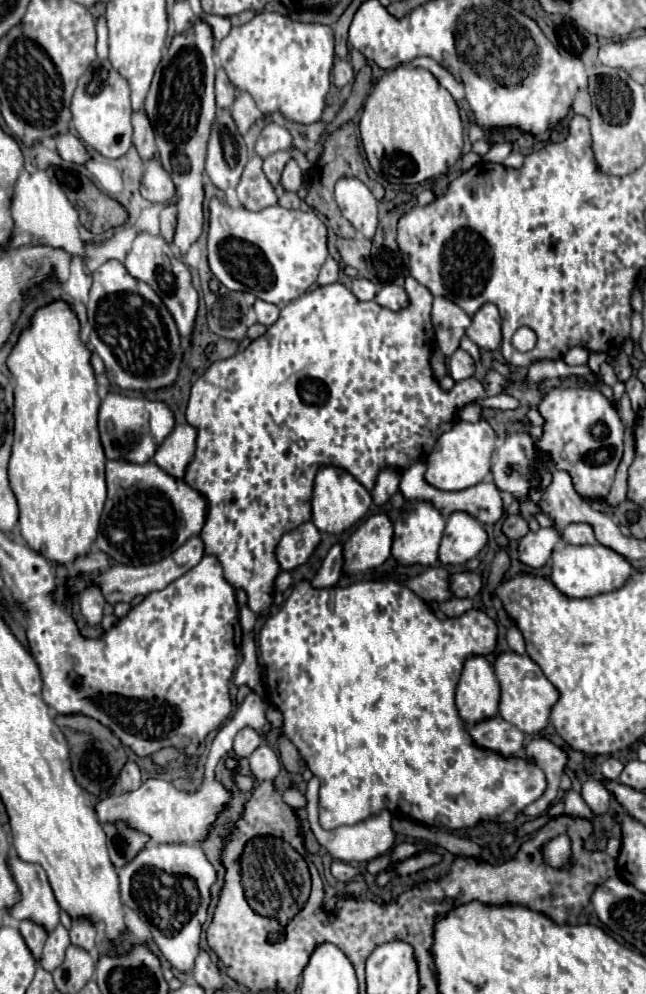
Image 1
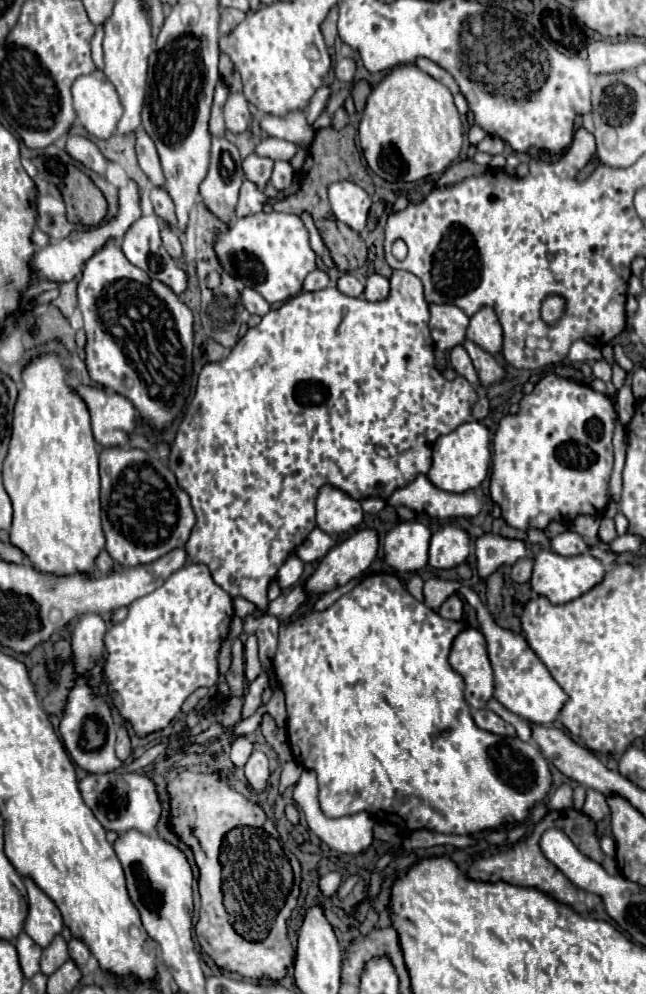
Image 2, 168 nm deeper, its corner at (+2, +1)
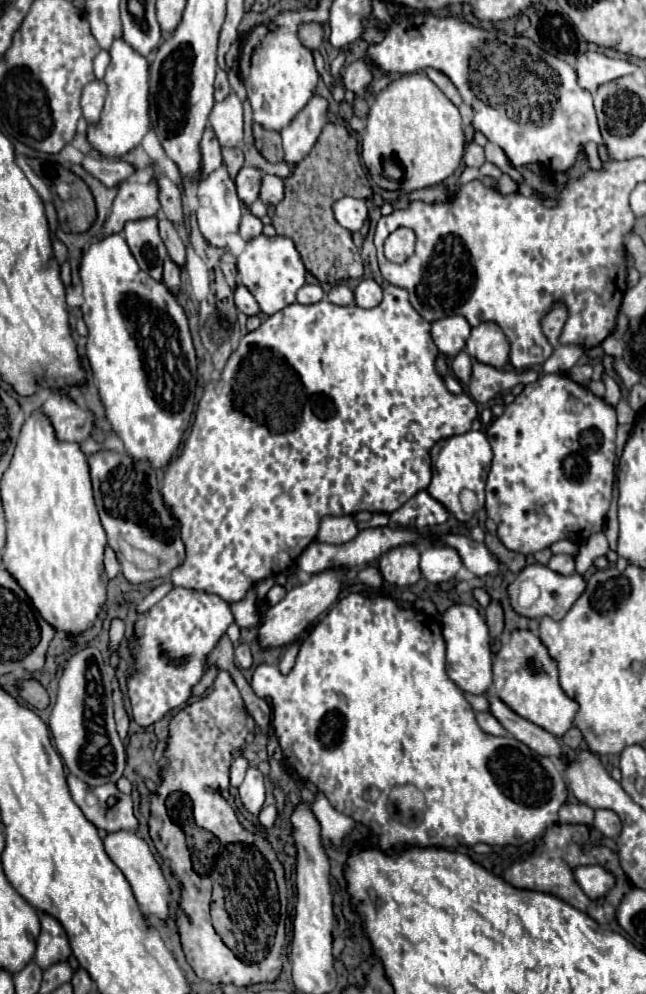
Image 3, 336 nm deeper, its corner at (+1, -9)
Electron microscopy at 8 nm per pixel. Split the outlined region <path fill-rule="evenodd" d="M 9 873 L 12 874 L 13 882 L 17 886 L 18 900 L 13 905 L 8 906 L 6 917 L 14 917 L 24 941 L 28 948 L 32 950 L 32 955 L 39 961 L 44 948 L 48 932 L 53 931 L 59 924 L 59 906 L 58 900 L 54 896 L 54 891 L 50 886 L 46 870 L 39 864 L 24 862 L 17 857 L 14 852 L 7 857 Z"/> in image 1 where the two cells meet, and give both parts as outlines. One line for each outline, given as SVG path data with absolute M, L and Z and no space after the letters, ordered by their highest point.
M14 852L7 857L9 873L17 886L18 900L8 906L6 917L14 917L16 923L30 919L43 925L47 932L59 924L58 900L50 886L46 870L39 864L24 862Z
M30 919L21 920L17 923L17 926L22 933L22 937L24 937L24 941L26 941L26 945L32 950L32 955L39 961L46 938L48 938L47 930L43 925Z

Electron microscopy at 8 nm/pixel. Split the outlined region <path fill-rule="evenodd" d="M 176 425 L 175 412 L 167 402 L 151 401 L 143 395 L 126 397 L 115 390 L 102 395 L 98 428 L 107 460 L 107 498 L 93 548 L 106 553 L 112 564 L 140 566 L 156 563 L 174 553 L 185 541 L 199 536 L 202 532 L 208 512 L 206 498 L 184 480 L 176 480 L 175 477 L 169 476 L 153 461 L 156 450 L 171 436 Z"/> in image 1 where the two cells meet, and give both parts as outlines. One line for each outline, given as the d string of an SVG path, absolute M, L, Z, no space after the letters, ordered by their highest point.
M115 390L102 395L98 414L100 440L106 460L125 461L127 464L147 464L176 426L175 412L167 402L151 401L143 395L126 397Z
M107 460L105 479L107 498L93 548L106 553L110 563L127 566L156 563L202 532L208 512L206 498L184 480L169 476L157 462L127 464Z

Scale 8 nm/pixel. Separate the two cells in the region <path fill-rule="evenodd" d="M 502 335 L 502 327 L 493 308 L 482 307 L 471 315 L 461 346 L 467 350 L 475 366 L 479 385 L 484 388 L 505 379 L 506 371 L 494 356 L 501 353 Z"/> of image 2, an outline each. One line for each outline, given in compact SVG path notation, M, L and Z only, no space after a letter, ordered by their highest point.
M482 307L471 315L465 339L471 340L482 350L497 355L502 350L502 327L493 308Z
M465 339L461 346L467 350L473 366L475 366L479 385L487 388L505 379L506 371L493 354L482 350L480 346L468 339Z

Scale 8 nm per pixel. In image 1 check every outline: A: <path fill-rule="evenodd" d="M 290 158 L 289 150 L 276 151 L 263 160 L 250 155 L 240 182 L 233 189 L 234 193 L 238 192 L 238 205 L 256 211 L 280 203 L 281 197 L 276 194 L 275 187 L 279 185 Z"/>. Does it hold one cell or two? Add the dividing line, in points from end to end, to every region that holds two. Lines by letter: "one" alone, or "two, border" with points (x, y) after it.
A: two, border (263, 160), (263, 175), (274, 187)

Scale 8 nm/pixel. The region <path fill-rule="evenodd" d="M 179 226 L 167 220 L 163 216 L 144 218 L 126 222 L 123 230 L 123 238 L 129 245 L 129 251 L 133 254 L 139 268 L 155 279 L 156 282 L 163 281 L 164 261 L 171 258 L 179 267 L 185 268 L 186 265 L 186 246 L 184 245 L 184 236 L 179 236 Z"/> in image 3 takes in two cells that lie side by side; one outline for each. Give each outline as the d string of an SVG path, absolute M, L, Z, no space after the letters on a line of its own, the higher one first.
M158 216L158 230L160 236L168 251L168 258L185 268L186 265L186 246L184 245L184 236L179 236L179 226L167 220L163 216Z
M158 217L126 222L122 235L139 268L162 282L168 251L158 230Z

